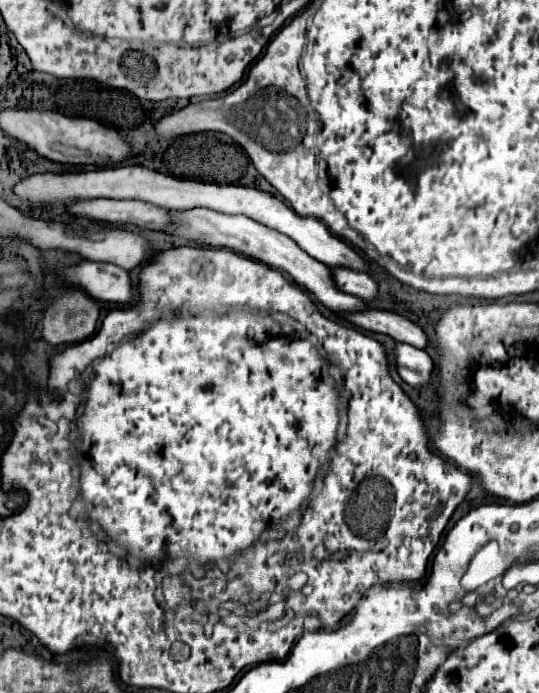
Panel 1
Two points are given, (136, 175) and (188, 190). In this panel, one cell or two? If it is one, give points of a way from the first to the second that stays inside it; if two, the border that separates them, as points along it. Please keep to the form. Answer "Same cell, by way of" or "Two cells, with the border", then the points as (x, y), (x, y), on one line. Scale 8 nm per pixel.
Same cell, by way of (162, 184)

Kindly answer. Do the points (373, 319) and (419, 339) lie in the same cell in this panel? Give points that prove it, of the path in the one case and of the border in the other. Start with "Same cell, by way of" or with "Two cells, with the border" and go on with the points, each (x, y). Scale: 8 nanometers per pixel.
Same cell, by way of (391, 320)

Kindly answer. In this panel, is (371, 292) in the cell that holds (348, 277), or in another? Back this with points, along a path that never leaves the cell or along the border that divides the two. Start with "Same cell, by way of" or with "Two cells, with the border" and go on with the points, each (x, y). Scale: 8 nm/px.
Same cell, by way of (369, 286)

